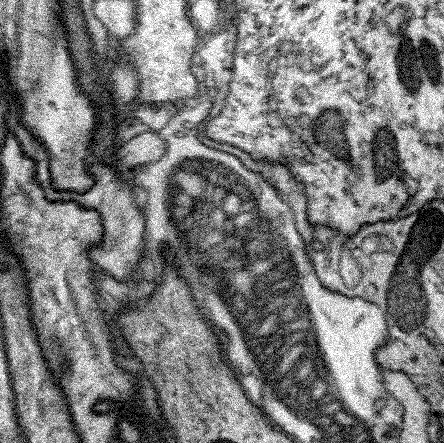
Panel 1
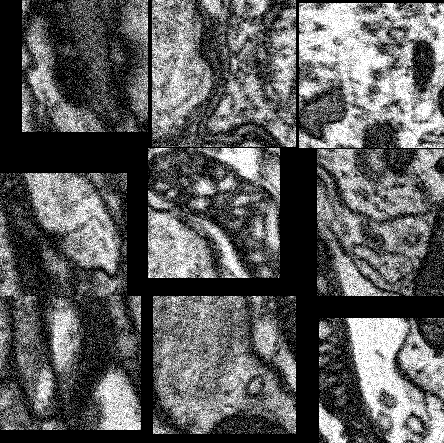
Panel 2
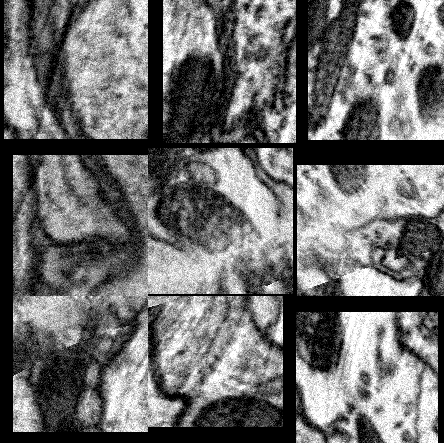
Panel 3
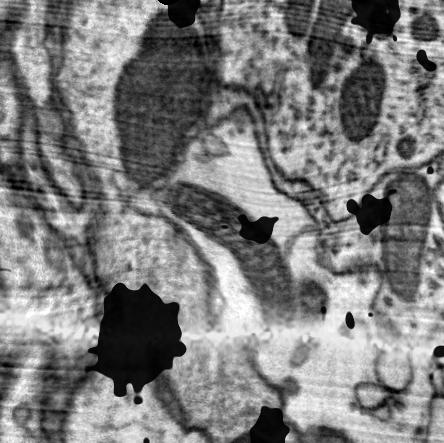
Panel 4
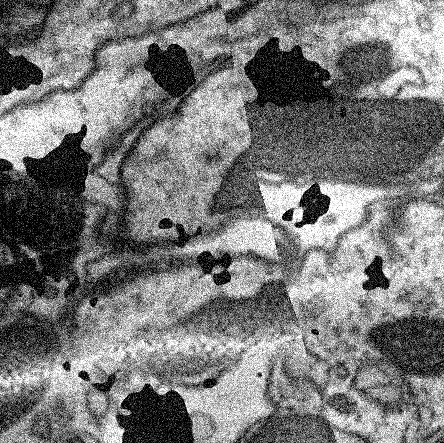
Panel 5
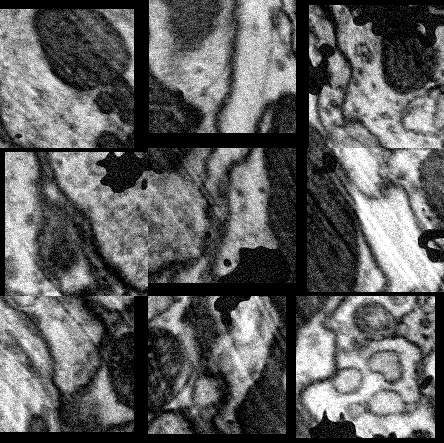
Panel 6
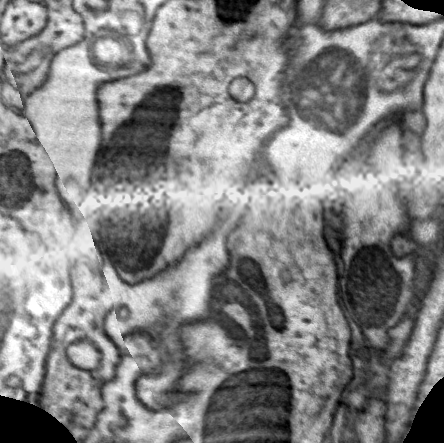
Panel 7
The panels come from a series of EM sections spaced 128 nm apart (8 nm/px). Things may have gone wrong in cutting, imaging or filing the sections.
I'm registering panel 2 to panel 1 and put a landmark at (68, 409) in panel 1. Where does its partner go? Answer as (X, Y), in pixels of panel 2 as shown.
(65, 391)

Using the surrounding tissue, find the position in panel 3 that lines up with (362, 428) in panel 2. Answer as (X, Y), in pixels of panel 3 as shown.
(359, 412)

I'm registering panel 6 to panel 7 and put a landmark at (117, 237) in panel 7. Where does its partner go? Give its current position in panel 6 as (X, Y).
(313, 139)

